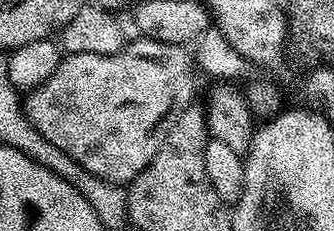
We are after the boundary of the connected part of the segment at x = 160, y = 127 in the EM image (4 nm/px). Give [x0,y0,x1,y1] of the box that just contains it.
[24,37,198,185]

